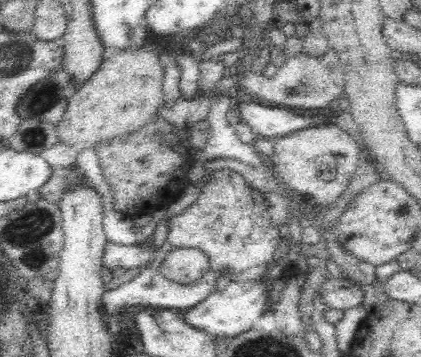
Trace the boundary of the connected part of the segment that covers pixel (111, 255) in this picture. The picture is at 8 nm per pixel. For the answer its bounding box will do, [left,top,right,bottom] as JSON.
[102,242,156,270]

